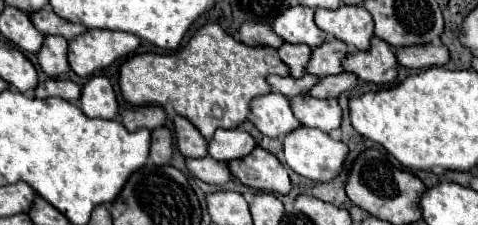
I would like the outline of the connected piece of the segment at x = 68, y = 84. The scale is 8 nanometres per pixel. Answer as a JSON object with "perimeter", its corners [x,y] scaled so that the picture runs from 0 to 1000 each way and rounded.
{"perimeter":[[[96,351],[96,360],[88,360],[88,369],[75,378],[71,422],[75,422],[79,440],[130,431],[130,440],[138,440],[138,449],[163,458],[167,387],[163,387],[155,360],[146,360],[146,351]]]}

